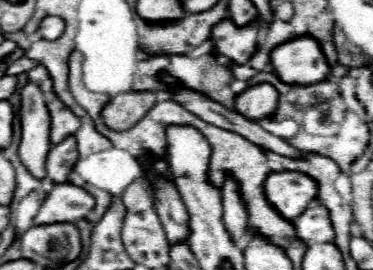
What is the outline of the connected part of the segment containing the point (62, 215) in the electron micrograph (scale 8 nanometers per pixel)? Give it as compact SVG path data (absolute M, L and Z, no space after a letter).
M70 182L54 184L48 192L42 208L38 210L34 224L54 224L54 222L74 222L78 218L86 218L86 214L94 208L94 198L84 190Z

